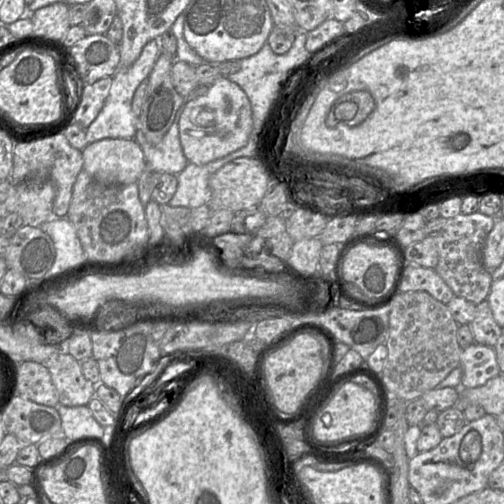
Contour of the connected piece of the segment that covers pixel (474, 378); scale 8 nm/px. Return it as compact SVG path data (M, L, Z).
M475 342L462 350L459 366L462 370L460 389L482 386L500 374L494 348Z

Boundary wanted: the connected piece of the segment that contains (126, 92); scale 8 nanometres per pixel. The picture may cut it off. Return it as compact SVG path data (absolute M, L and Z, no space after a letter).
M160 36L149 41L138 59L129 67L119 67L112 76L112 85L106 101L96 119L86 129L87 144L102 139L133 139L138 119L132 111L132 98L140 83L148 78L159 57Z

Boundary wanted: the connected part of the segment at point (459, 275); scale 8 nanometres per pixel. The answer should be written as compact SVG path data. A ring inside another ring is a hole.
M479 211L471 214L460 213L446 219L441 232L433 236L438 250L438 264L434 269L452 289L454 295L475 304L486 300L490 292L492 275L483 266L483 248L494 223L494 217Z

